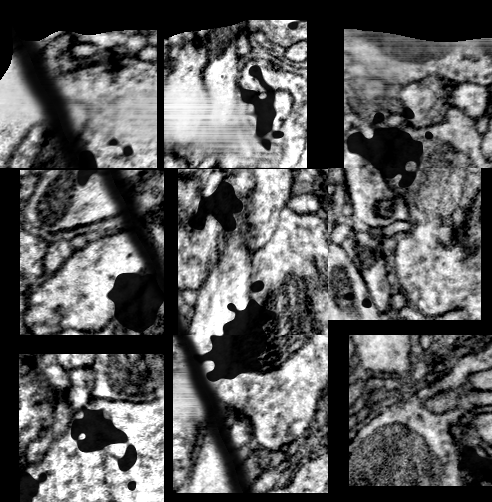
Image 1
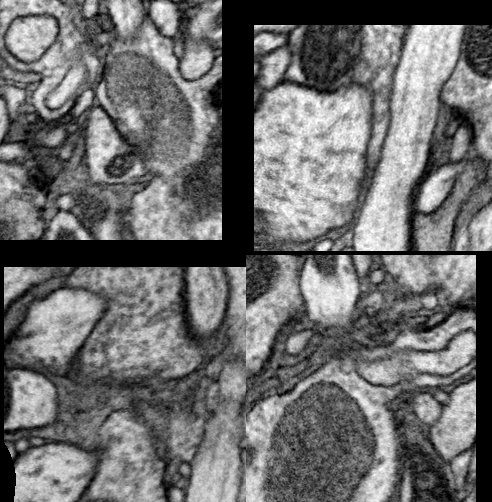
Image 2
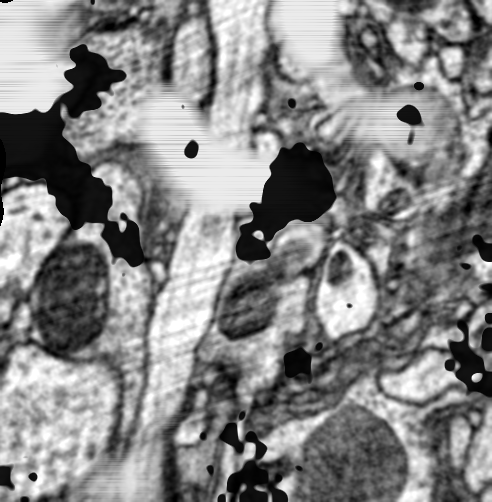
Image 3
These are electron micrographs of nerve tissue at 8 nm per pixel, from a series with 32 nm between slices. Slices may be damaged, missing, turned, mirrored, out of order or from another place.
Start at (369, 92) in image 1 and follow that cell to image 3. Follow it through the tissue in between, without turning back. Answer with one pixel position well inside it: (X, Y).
(369, 38)

